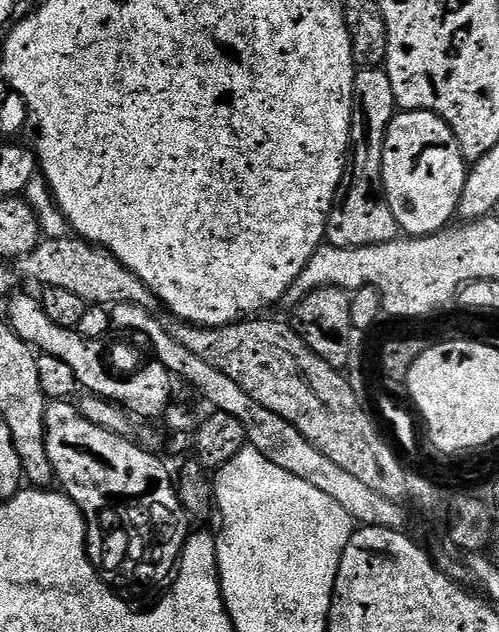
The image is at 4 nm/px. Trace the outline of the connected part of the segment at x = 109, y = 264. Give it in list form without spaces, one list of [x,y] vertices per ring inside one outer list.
[[[44,238],[25,258],[18,260],[17,271],[24,280],[32,279],[39,283],[40,288],[56,287],[65,289],[68,293],[77,293],[77,297],[81,297],[88,305],[107,309],[116,303],[128,303],[140,306],[153,316],[158,316],[161,311],[157,296],[129,268],[121,265],[121,261],[113,257],[113,253],[109,253],[104,247],[88,243],[86,239]]]

